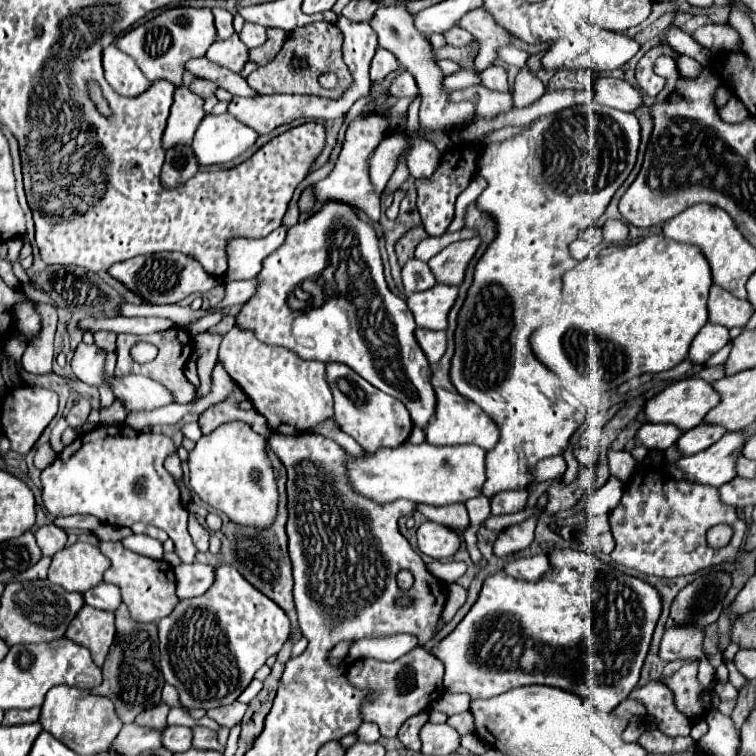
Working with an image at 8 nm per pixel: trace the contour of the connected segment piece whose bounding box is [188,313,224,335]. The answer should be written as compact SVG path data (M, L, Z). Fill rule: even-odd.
M212 313L212 315L206 315L206 317L202 317L198 323L190 325L188 331L190 331L192 335L196 335L196 333L200 333L200 331L208 331L208 329L212 329L214 325L218 325L222 317L224 317L224 313Z

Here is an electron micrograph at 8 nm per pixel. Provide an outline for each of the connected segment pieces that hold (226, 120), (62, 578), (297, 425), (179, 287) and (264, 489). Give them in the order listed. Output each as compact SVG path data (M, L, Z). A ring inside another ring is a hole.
M230 113L206 115L196 129L192 149L200 165L222 165L242 155L256 139L258 133Z
M74 543L54 555L48 579L68 591L86 593L102 581L102 575L108 567L110 561L96 545Z
M234 327L223 336L217 361L223 363L226 373L236 381L236 383L250 383L250 401L252 407L266 417L268 427L274 433L280 435L302 435L302 433L312 433L320 423L324 421L334 421L334 399L332 399L332 391L330 385L326 381L326 365L320 361L310 361L310 359L300 359L294 351L286 349L286 347L276 347L276 345L268 345L260 339L256 339L254 331L242 329L242 327Z
M164 251L164 253L132 257L124 263L112 265L108 269L108 273L116 281L124 283L132 293L140 295L144 299L144 303L148 303L148 305L178 303L192 293L204 293L204 291L210 291L212 287L218 285L218 279L210 277L194 257L178 253L178 251Z
M242 421L224 423L208 435L202 435L196 447L188 455L190 469L190 489L210 507L228 515L230 521L238 525L250 525L256 529L270 529L278 515L278 485L272 463L266 453L266 437L258 435L250 429L250 425Z

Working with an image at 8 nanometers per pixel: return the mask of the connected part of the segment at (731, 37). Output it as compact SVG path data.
M704 25L698 27L692 37L712 53L718 51L736 51L740 49L740 35L730 25Z

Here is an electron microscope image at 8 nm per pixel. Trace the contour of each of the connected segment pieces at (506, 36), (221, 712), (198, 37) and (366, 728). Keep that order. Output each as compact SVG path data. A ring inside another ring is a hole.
M482 7L468 11L468 15L464 15L458 25L468 29L480 43L476 71L484 71L486 67L490 67L498 57L498 49L510 45L512 39L512 35L504 27L500 27L494 17Z
M236 701L236 703L230 703L230 705L224 705L224 707L216 707L216 709L210 709L208 711L208 717L212 717L218 725L224 725L224 727L234 727L242 721L246 713L246 705Z
M164 9L158 17L138 25L136 29L128 31L126 35L118 37L116 47L124 53L128 53L142 73L150 81L166 79L174 83L176 87L182 85L182 75L186 71L186 61L194 57L204 57L208 47L216 41L216 27L214 27L214 15L210 9Z
M362 723L360 729L356 731L356 735L358 735L360 741L368 741L368 743L380 739L380 731L378 731L378 727L374 723Z

